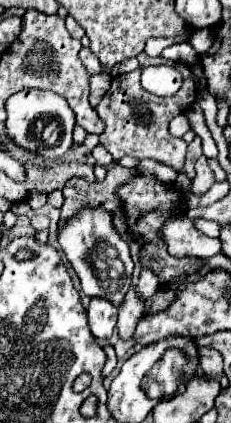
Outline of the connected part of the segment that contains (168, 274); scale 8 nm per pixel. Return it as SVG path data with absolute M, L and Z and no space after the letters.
M136 174L132 180L122 184L116 190L116 194L122 202L128 230L132 232L132 238L140 244L140 252L138 252L140 266L150 268L158 276L160 286L170 286L170 284L178 282L182 276L198 274L198 270L204 266L204 260L196 258L196 256L184 256L184 258L170 256L166 252L166 244L164 244L164 236L162 236L162 224L172 216L184 216L184 212L188 210L186 196L182 194L182 190L176 184L164 184L150 174Z

